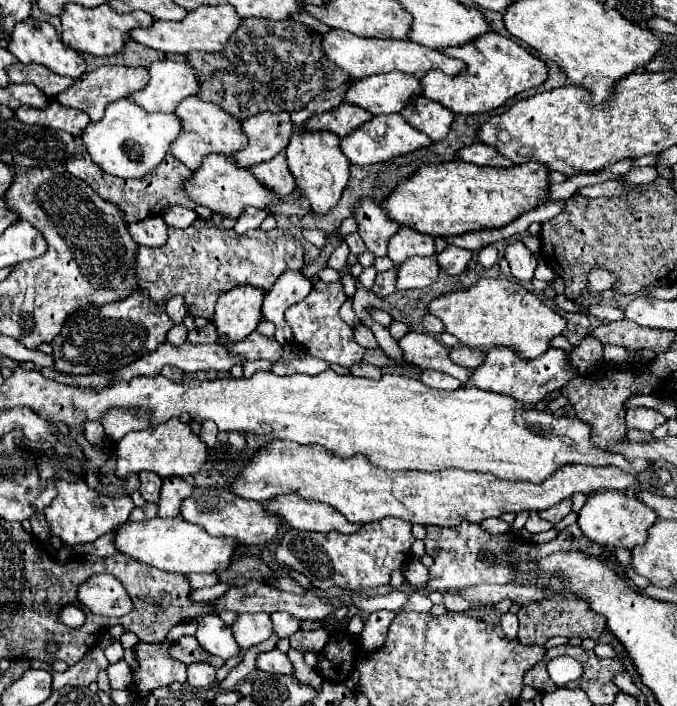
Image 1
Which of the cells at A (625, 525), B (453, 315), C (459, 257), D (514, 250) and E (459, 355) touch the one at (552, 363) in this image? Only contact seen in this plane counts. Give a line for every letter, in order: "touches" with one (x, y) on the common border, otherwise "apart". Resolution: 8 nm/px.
A: apart
B: touches (515, 352)
C: apart
D: apart
E: touches (480, 363)

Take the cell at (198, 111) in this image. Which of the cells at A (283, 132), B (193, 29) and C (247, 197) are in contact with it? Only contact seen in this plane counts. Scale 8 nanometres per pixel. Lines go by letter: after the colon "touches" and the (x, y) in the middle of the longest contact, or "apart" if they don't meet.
A: touches (245, 139)
B: apart
C: touches (209, 154)

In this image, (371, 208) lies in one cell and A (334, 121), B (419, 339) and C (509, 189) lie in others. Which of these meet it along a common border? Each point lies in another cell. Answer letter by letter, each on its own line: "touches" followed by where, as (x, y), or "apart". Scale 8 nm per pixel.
A: apart
B: apart
C: touches (388, 216)

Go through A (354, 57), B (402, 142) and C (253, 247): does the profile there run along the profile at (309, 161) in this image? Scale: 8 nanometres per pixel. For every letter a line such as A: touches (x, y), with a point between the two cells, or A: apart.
A: apart
B: touches (343, 152)
C: apart

